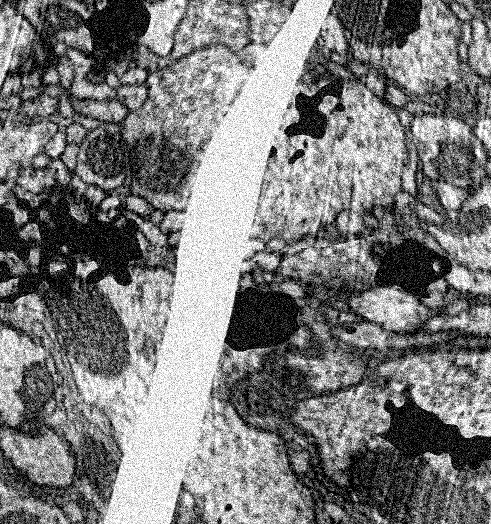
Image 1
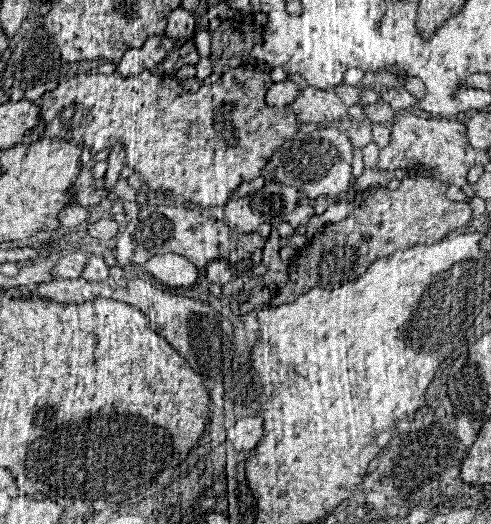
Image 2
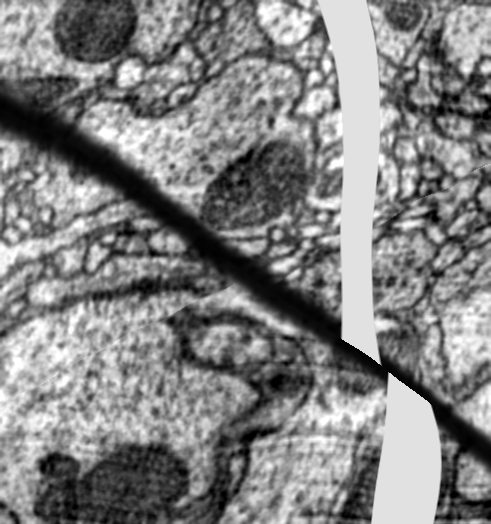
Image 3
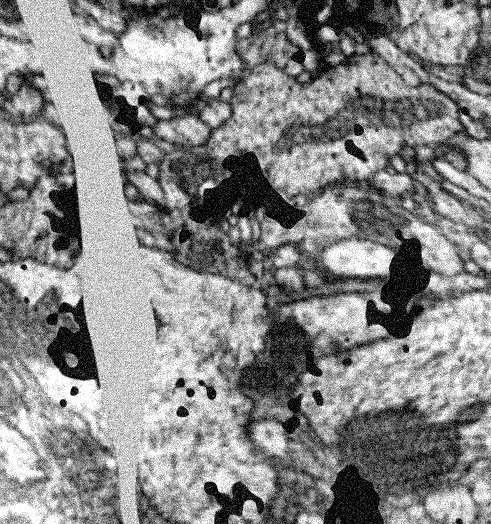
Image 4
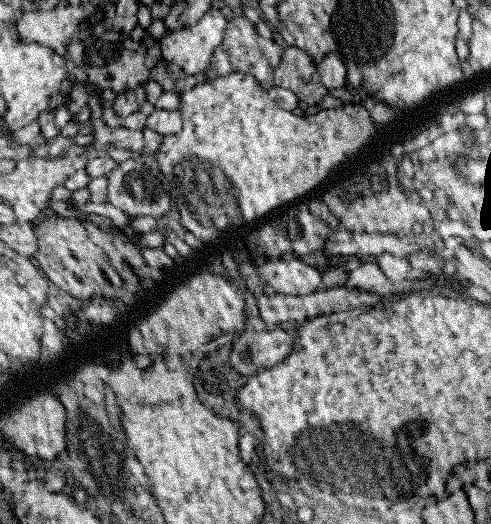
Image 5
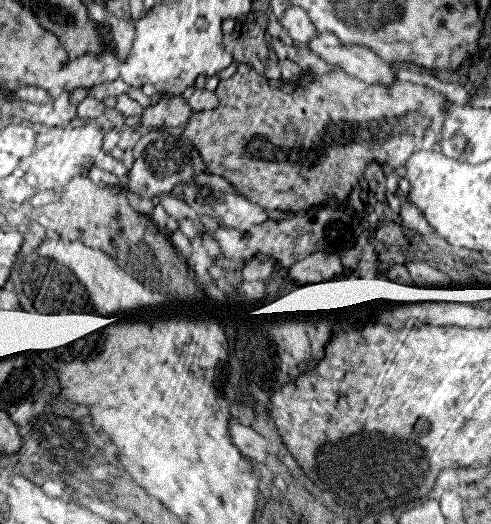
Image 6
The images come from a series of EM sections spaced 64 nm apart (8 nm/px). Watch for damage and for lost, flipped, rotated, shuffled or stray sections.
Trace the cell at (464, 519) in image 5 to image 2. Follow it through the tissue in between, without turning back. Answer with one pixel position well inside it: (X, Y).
(27, 517)

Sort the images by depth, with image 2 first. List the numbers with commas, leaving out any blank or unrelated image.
2, 6, 4, 1, 5, 3

